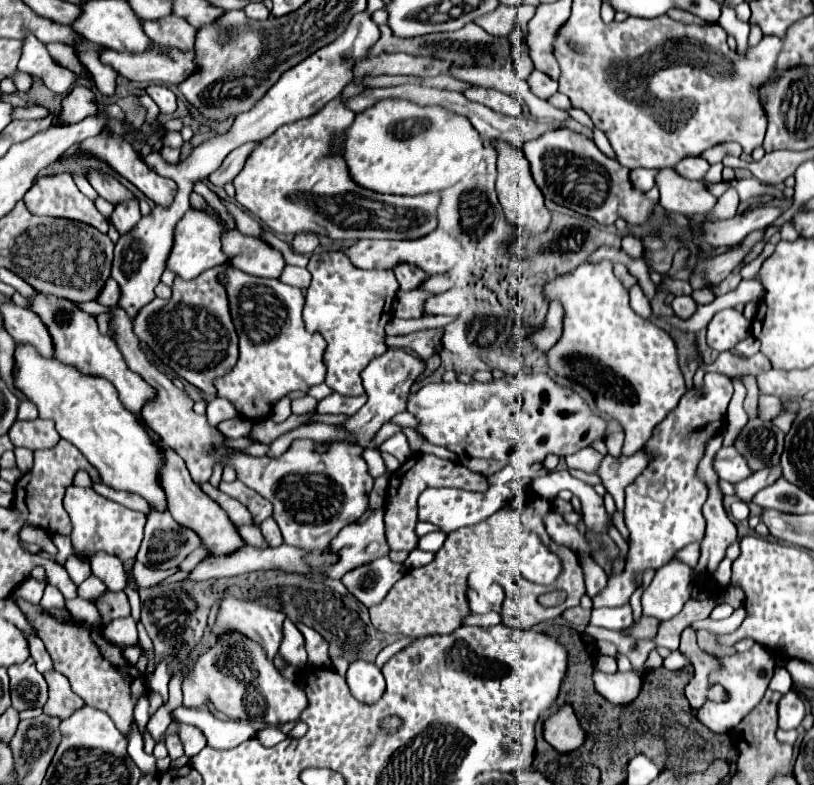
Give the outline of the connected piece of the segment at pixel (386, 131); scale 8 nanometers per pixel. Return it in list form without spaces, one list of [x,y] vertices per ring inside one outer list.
[[[382,100],[374,106],[358,112],[350,128],[342,136],[336,136],[330,142],[330,156],[342,154],[348,166],[350,178],[372,192],[378,194],[400,194],[400,196],[416,196],[428,192],[440,192],[444,188],[454,186],[466,174],[474,172],[476,162],[482,160],[482,140],[470,120],[460,114],[454,114],[440,106],[418,106],[410,100]]]

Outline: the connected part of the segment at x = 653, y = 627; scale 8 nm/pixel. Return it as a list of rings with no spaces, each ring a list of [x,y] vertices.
[[[642,616],[640,622],[632,628],[632,636],[638,638],[638,640],[650,640],[656,636],[658,632],[658,626],[660,622],[656,618],[650,618],[650,616]]]

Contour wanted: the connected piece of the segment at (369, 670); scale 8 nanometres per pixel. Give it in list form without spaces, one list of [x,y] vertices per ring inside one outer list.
[[[354,660],[346,670],[346,680],[352,696],[364,704],[376,702],[376,698],[384,692],[384,676],[374,662]]]

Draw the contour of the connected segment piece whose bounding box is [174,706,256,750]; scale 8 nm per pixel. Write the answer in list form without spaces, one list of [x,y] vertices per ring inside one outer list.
[[[178,706],[174,710],[174,718],[178,722],[196,726],[208,740],[210,748],[230,750],[250,738],[254,738],[256,728],[248,720],[220,720],[208,710],[186,710]]]

